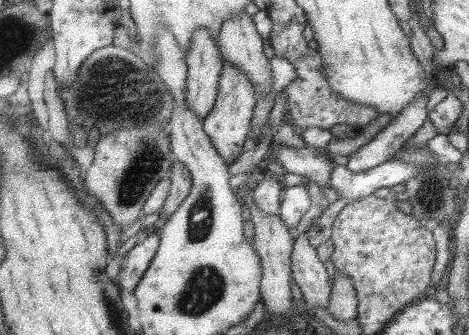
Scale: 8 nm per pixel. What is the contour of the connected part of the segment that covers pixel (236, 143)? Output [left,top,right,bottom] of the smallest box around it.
[202,62,255,167]

